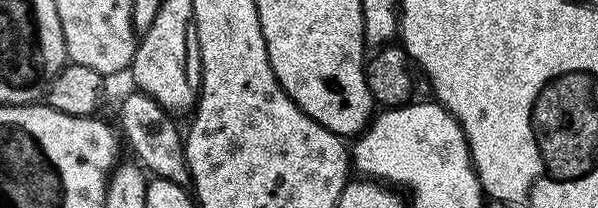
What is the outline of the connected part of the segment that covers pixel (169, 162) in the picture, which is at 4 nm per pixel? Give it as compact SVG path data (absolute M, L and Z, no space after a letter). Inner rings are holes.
M133 90L120 103L120 127L123 142L137 155L139 166L157 179L187 184L188 162L184 152L185 136L176 128L177 120L145 91ZM124 130L124 131L123 131ZM140 158L140 159L139 159Z

